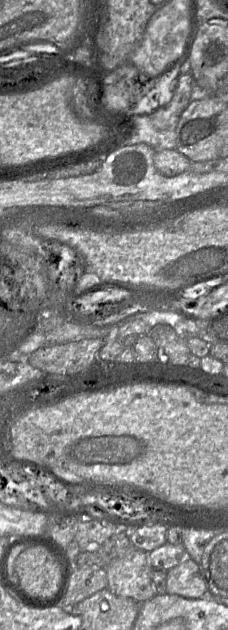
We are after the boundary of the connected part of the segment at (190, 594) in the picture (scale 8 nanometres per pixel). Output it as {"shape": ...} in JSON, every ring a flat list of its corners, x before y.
{"shape":[[192,559,167,571,167,594,179,595,186,599,200,599,207,590,200,568]]}

